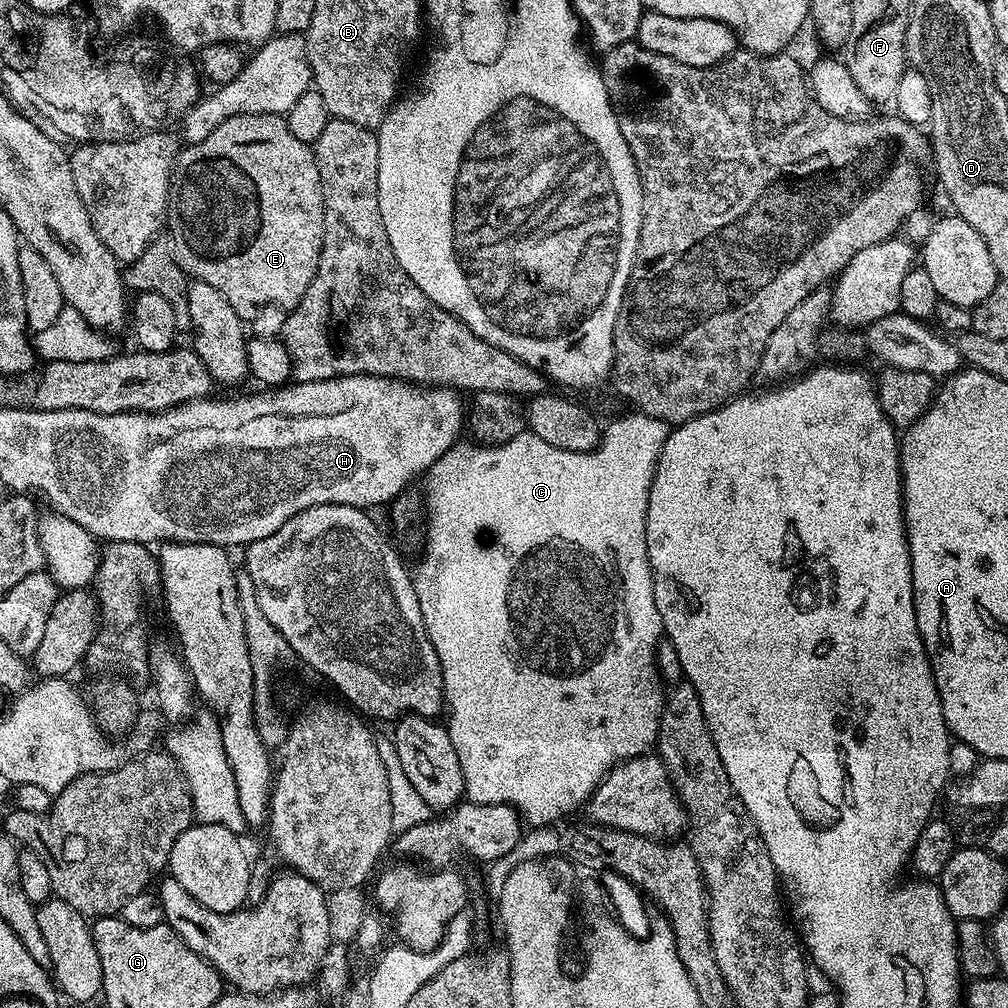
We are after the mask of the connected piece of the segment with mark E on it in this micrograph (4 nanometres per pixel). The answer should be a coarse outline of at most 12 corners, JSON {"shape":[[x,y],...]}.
{"shape":[[235,116],[177,155],[167,231],[248,322],[324,245],[315,151]]}

